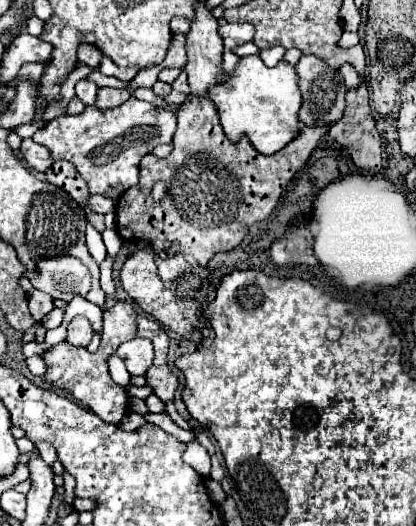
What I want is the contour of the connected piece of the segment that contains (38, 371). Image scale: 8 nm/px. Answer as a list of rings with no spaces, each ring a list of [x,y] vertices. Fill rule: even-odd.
[[[33,356],[33,358],[27,358],[27,368],[31,370],[33,376],[43,376],[45,374],[45,362],[41,356]]]

